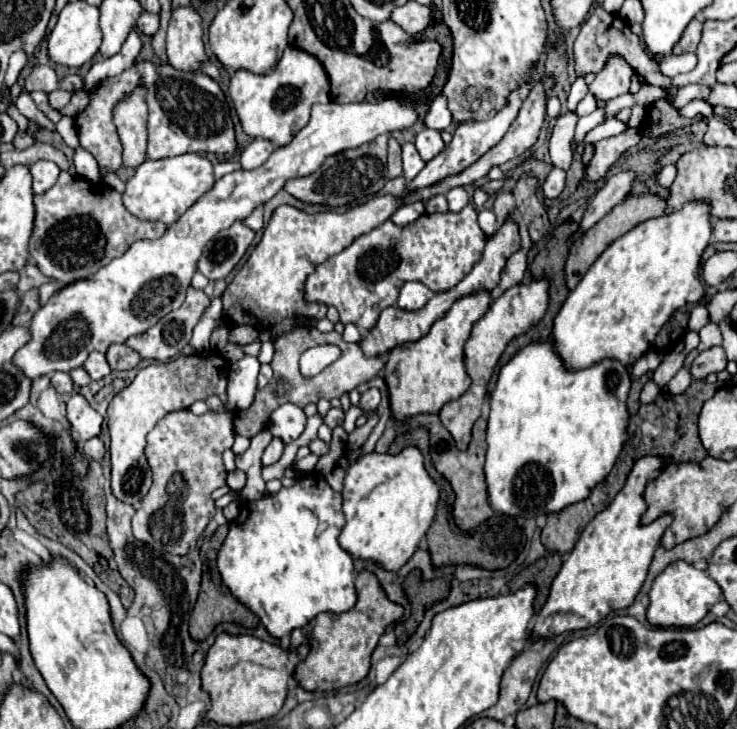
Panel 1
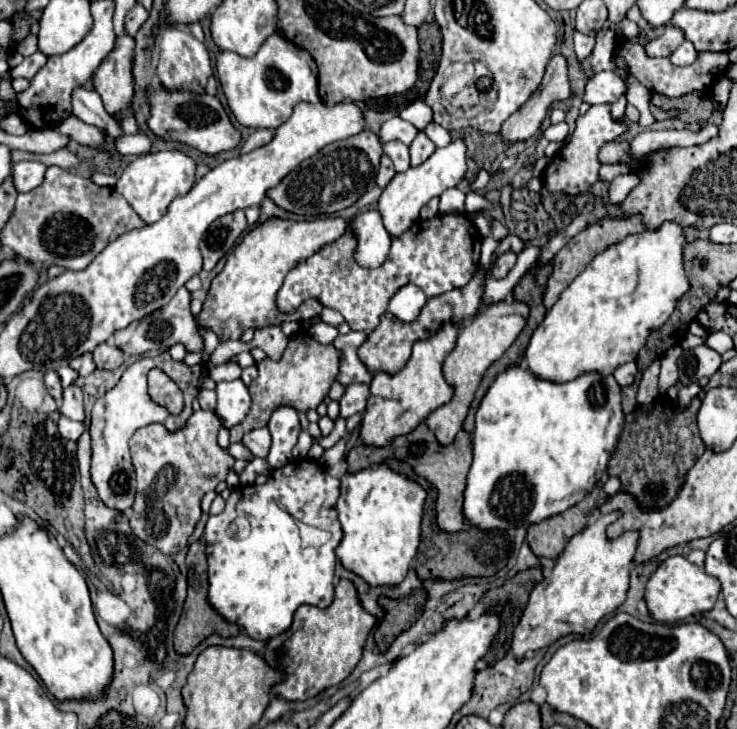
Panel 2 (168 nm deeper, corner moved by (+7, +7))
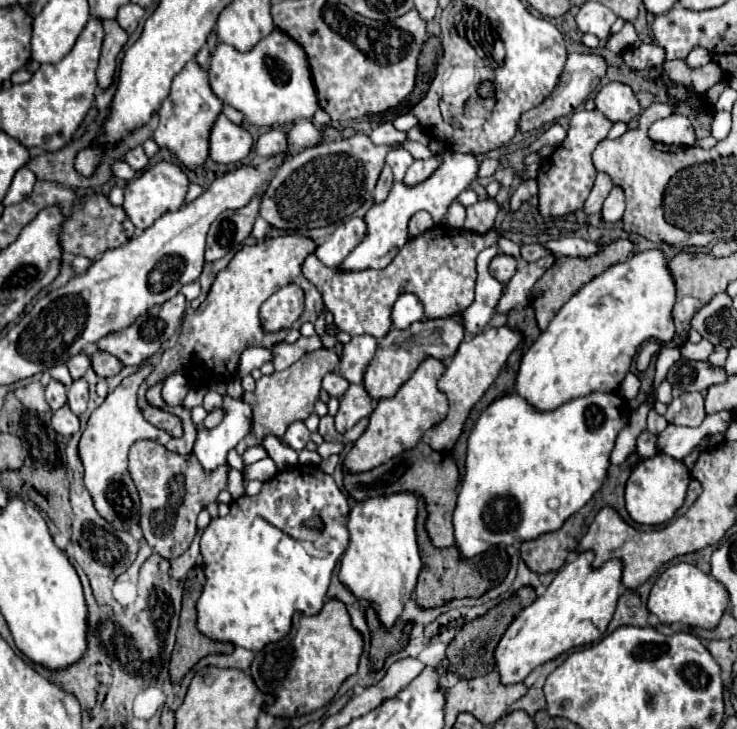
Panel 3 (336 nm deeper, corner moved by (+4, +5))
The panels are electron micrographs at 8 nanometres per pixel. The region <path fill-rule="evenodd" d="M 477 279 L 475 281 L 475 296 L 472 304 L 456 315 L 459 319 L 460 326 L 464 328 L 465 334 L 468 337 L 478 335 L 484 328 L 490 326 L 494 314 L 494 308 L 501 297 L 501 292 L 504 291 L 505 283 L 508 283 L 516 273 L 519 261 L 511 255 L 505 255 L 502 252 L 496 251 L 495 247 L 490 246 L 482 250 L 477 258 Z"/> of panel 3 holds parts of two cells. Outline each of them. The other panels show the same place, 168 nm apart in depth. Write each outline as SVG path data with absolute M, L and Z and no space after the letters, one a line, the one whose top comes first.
M495 247L482 250L477 258L477 279L475 281L475 296L472 304L456 315L460 326L468 337L478 335L484 328L490 326L494 308L504 291L505 284L499 283L489 272L489 265L495 253Z
M496 251L489 265L489 272L494 276L496 281L505 284L516 273L517 266L519 266L519 261L515 257Z

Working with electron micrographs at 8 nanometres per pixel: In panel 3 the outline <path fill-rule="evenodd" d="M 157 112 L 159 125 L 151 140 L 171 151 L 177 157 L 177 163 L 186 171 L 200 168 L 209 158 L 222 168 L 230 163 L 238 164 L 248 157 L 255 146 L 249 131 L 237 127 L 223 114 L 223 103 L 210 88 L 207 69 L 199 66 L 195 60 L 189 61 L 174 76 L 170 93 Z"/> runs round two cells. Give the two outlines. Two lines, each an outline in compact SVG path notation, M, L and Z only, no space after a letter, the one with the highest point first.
M195 60L189 61L180 73L174 76L172 86L168 97L164 99L160 110L157 111L159 115L159 125L152 134L151 140L155 141L161 148L166 148L177 157L177 163L184 170L195 170L204 165L209 159L210 145L209 138L212 131L212 126L218 120L218 117L223 114L223 103L214 95L210 88L207 69L199 66Z
M221 114L212 126L209 138L209 158L222 168L230 163L238 164L248 157L255 146L251 134L245 128L237 127Z

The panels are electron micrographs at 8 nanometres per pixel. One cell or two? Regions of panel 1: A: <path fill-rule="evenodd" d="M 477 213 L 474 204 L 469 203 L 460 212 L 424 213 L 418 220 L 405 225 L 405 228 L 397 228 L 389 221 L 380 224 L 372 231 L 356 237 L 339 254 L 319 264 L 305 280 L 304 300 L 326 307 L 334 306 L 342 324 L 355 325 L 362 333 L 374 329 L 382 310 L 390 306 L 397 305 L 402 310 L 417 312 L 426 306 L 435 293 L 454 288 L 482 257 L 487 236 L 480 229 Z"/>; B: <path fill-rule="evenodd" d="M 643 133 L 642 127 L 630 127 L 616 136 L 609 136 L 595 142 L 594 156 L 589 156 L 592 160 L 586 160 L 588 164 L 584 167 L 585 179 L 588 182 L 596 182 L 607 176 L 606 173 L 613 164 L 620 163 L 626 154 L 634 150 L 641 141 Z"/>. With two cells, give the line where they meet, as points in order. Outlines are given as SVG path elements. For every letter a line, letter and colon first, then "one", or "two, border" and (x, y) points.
A: two, border (435, 292), (419, 281), (409, 280), (400, 288), (396, 298), (397, 304)
B: one

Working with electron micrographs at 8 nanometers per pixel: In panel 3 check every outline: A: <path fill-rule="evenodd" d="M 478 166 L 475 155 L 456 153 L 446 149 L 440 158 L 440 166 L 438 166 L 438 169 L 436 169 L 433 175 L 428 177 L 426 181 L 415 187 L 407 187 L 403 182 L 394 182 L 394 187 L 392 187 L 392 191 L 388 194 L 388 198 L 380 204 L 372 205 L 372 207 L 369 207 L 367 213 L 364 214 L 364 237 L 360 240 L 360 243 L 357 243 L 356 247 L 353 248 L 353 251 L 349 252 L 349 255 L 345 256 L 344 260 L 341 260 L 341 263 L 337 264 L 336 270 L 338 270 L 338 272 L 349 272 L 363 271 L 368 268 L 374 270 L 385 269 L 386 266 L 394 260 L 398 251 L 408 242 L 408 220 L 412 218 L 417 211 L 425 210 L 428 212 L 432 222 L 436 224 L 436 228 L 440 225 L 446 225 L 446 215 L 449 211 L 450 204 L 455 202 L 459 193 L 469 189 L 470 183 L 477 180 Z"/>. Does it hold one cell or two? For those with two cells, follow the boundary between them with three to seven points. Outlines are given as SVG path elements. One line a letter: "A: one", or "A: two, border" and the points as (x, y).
A: one

